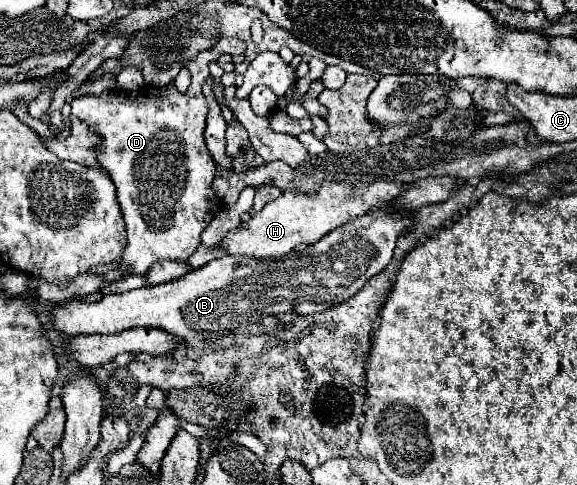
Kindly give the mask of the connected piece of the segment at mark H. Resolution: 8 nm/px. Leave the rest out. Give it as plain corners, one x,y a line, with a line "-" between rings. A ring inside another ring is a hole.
324,183
316,195
300,195
294,191
284,191
276,201
270,201
260,213
250,217
250,223
240,223
236,231
230,231
216,247
224,249
228,255
242,255
252,259
280,259
294,251
296,245
312,245
322,239
332,229
344,225
350,219
356,219
376,207
382,207
396,195
402,195
404,189
400,183
370,183
350,187
346,183

